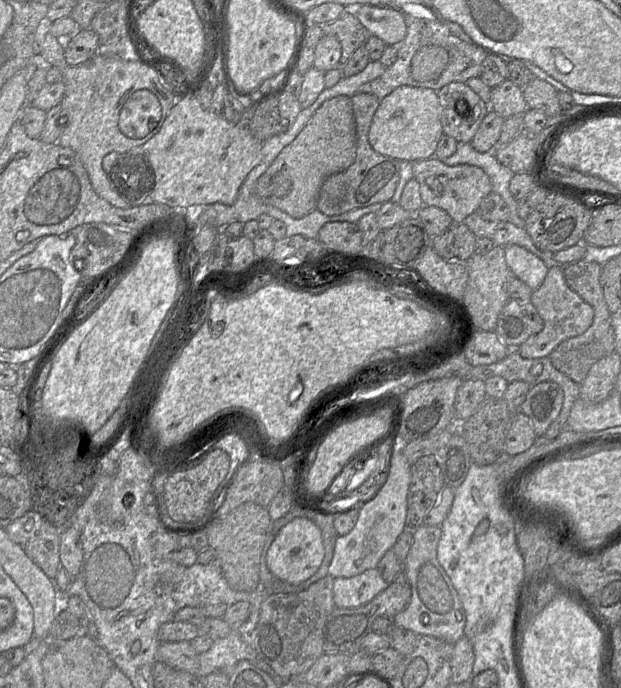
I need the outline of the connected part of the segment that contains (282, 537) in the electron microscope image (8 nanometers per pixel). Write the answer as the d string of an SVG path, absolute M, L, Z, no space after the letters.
M297 517L279 530L268 550L266 563L276 578L288 583L303 583L317 572L323 558L324 545L319 526L307 517Z

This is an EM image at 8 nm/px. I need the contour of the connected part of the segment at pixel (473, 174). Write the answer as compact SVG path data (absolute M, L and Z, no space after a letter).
M435 157L418 160L412 163L414 179L419 183L420 196L424 206L434 206L447 212L453 223L461 224L470 214L477 211L481 201L492 192L491 181L488 175L479 167L462 164L447 166Z

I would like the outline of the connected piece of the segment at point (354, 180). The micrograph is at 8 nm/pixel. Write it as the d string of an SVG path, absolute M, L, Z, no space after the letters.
M356 93L351 100L356 124L356 158L349 168L329 176L323 182L316 209L327 216L340 215L376 203L389 202L399 181L399 163L404 161L377 153L369 143L370 126L381 100L368 93Z

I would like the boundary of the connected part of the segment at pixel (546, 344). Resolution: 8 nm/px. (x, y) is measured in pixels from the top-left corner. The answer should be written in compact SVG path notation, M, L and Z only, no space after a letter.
M552 263L549 264L549 271L543 281L543 283L541 284L541 286L539 288L537 288L536 290L533 291L532 296L531 296L531 303L534 305L534 307L536 308L536 310L538 311L540 317L543 320L544 326L541 332L539 332L536 335L531 336L526 342L524 342L521 346L519 346L517 349L512 349L512 350L517 350L518 353L526 359L537 359L537 358L543 358L543 357L548 357L550 355L550 353L559 345L561 344L563 341L569 339L569 338L573 338L576 336L579 336L581 334L583 334L584 332L587 331L587 329L592 325L593 323L593 319L594 319L594 310L592 308L591 305L589 305L588 303L586 303L575 291L573 291L566 283L564 275L563 275L563 266L560 266L557 263Z

